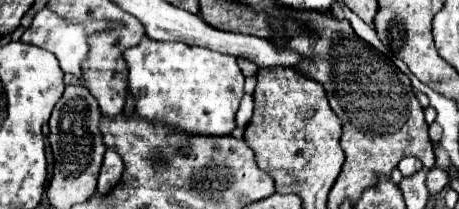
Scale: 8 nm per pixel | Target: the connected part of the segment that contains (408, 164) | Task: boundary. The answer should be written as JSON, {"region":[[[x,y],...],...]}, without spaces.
{"region":[[[407,156],[407,158],[403,158],[403,160],[399,162],[399,170],[401,170],[403,178],[409,178],[409,176],[417,174],[421,168],[423,168],[423,164],[421,164],[417,158],[413,158],[413,156]]]}

